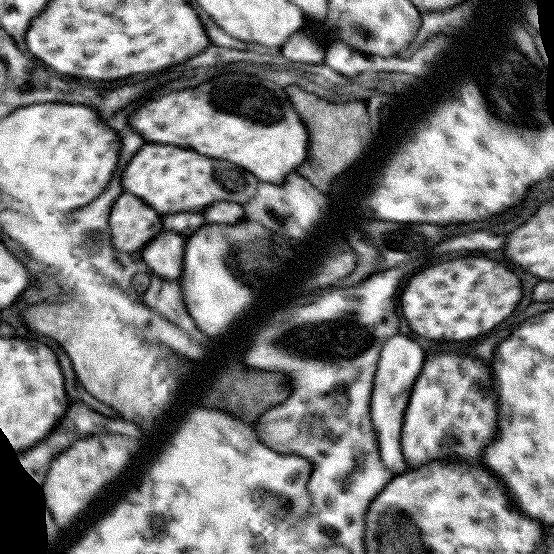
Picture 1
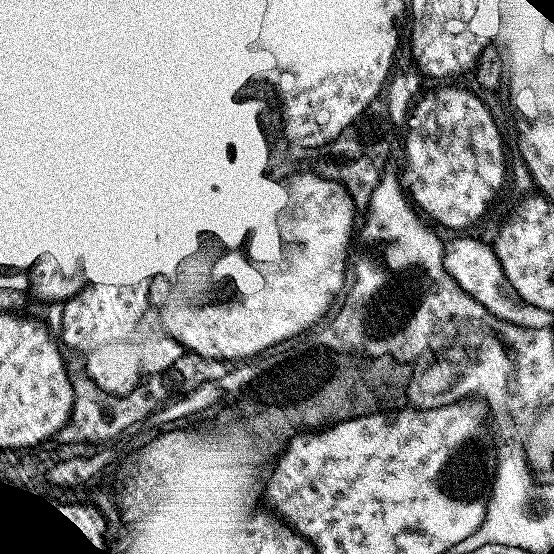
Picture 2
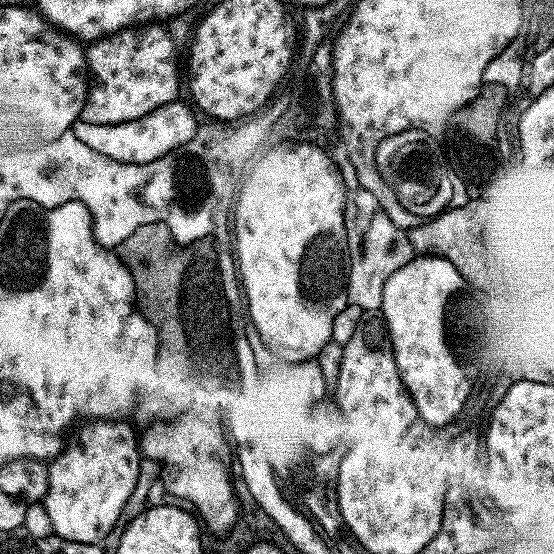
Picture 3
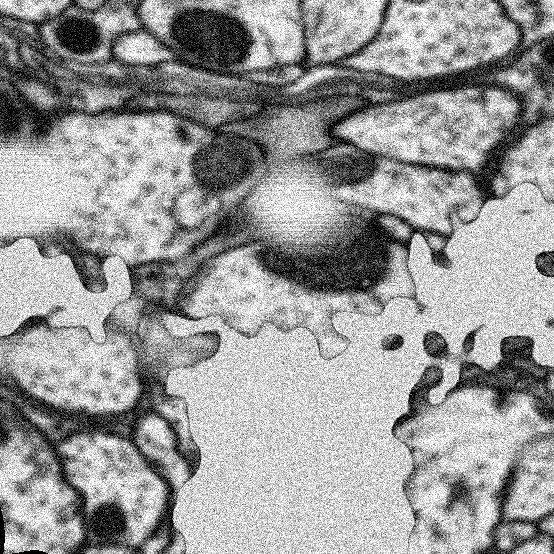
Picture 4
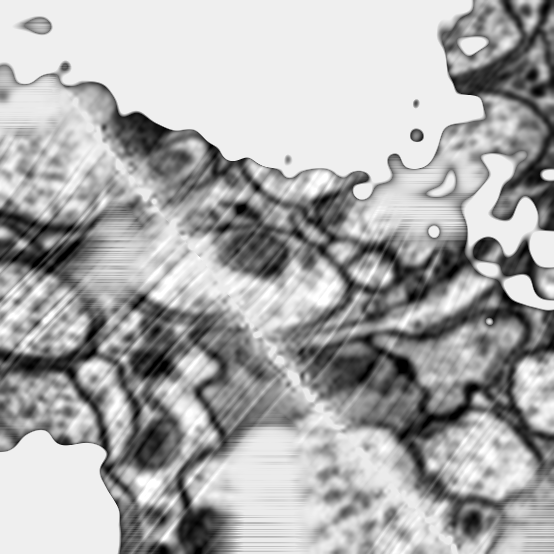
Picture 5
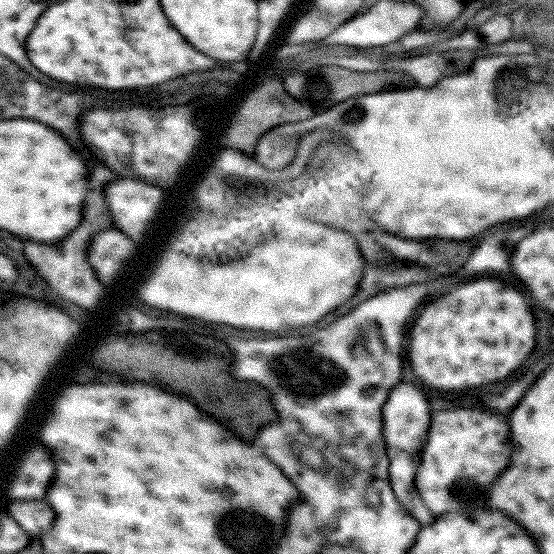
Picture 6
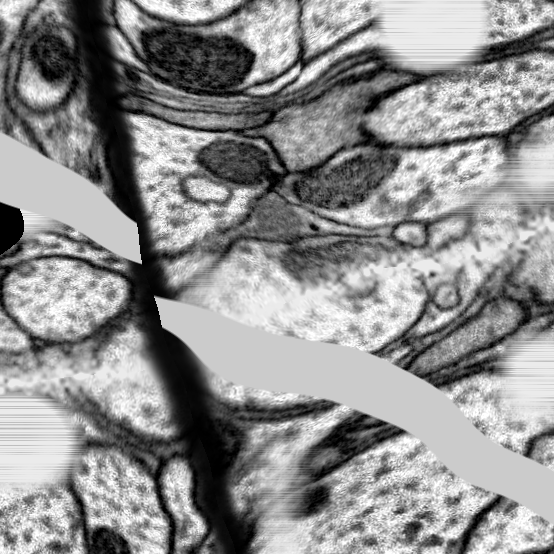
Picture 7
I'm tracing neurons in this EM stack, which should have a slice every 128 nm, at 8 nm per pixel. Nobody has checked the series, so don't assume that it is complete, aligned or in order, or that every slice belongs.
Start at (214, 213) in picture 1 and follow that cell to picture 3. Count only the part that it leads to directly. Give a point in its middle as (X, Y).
(343, 325)

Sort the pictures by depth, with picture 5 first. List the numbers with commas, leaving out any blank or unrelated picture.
5, 3, 1, 2, 6, 4, 7

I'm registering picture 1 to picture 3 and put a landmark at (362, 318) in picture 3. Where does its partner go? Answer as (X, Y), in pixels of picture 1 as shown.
(249, 200)

